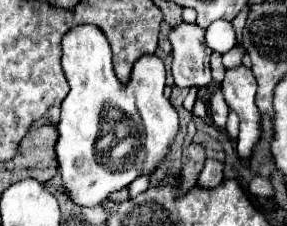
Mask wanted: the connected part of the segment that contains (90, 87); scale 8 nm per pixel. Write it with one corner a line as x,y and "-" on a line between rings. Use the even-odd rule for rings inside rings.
75,26
63,38
63,70
69,80
71,92
61,104
59,124
57,124
57,162
63,180
65,194
77,206
103,204
109,194
129,186
137,176
153,174
169,154
171,144
179,132
179,118
171,102
163,96
165,88
165,66
157,56
143,56
135,62
129,84
121,84
113,72
111,48
107,38
97,26
-
115,108
125,112
137,128
141,160
129,166
129,178
119,178
115,172
99,166
95,140
101,134
103,112

